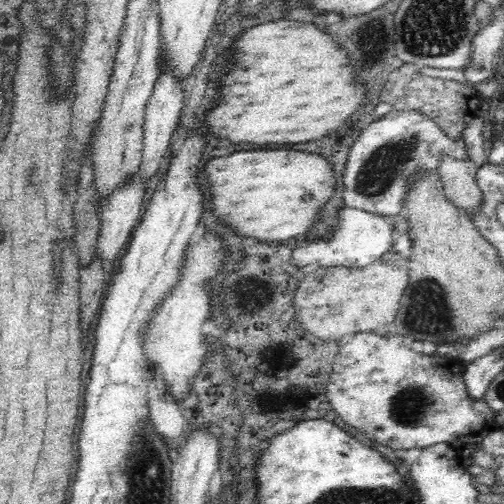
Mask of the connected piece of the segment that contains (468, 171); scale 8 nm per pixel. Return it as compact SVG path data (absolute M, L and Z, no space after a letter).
M443 159L437 171L446 198L471 219L484 204L484 193L476 180L478 170L478 166L469 160Z

